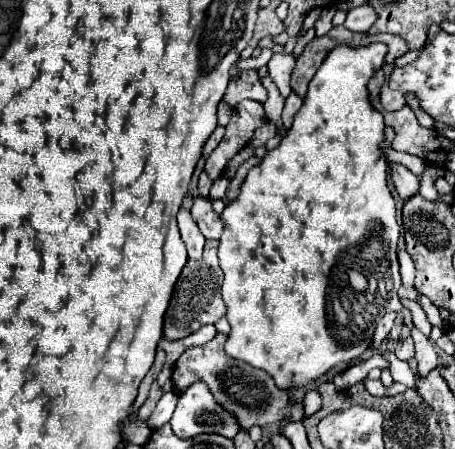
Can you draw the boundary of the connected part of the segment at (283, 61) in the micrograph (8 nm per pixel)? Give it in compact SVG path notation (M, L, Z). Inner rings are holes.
M274 54L272 60L268 62L268 74L284 98L288 98L288 94L292 92L290 90L290 74L292 74L294 62L296 62L296 58L292 54Z

